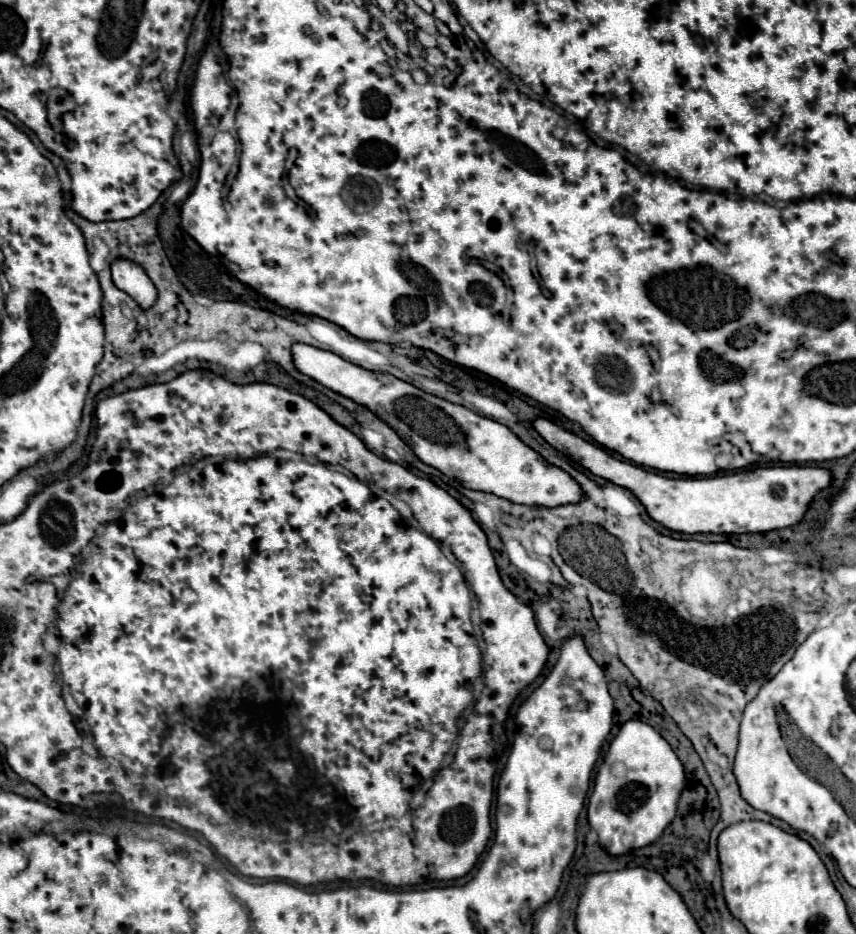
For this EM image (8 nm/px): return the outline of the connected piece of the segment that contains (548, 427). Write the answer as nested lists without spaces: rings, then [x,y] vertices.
[[[534,418],[532,426],[552,448],[566,454],[570,460],[584,466],[594,476],[600,476],[616,486],[630,490],[642,502],[648,516],[672,532],[744,534],[786,528],[802,520],[816,492],[832,482],[828,470],[808,466],[758,466],[754,470],[742,470],[722,476],[668,478],[658,472],[636,466],[628,460],[620,460],[604,448],[552,424],[546,418]]]

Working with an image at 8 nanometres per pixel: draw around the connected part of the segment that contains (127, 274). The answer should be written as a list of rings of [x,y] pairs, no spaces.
[[[116,258],[110,266],[112,270],[112,282],[130,294],[142,308],[150,308],[150,304],[156,302],[156,286],[148,278],[148,274],[142,270],[142,266],[130,258]]]

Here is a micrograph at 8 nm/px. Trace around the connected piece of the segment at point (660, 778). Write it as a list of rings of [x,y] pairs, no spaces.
[[[628,720],[598,768],[594,792],[588,800],[588,824],[598,834],[600,846],[614,856],[644,848],[660,838],[676,816],[676,804],[684,788],[684,768],[670,744],[648,724]]]

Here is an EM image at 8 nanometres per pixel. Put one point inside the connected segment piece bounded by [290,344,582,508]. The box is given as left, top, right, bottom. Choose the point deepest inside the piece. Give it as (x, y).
(482, 454)

